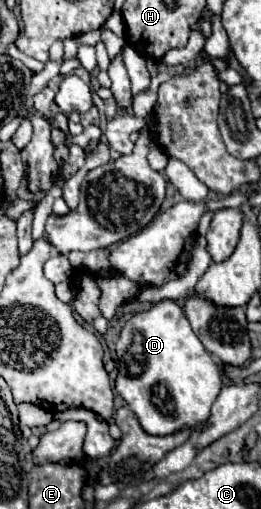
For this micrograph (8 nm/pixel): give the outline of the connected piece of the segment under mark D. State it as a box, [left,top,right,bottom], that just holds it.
[116,300,222,436]

